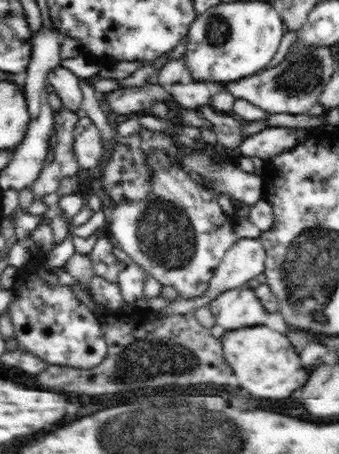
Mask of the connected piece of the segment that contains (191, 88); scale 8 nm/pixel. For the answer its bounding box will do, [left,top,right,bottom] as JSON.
[163,82,215,109]

